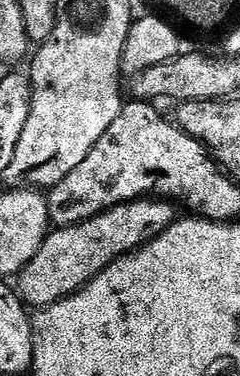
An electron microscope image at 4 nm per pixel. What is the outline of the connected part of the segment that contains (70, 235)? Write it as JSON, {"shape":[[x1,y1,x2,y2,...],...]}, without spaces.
{"shape":[[161,197,130,199,118,207,106,207,100,215,72,223,69,227,57,227,46,235,39,253,22,269,19,276,19,294,30,308,40,309,58,303,87,285,107,265,120,255,145,246,150,239,164,233,175,222,174,204]]}

